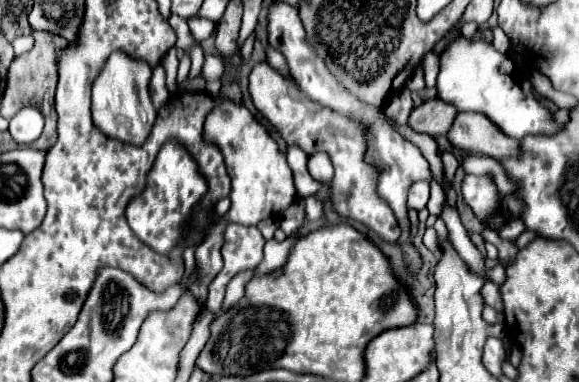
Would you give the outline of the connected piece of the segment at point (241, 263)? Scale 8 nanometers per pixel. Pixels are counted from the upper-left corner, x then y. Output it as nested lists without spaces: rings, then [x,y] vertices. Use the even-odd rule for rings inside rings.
[[[229,225],[225,229],[225,243],[221,249],[223,269],[211,283],[211,291],[209,291],[209,299],[207,299],[209,311],[219,313],[221,301],[225,297],[225,287],[237,273],[255,269],[261,263],[263,245],[265,245],[265,239],[257,231],[257,227]]]

